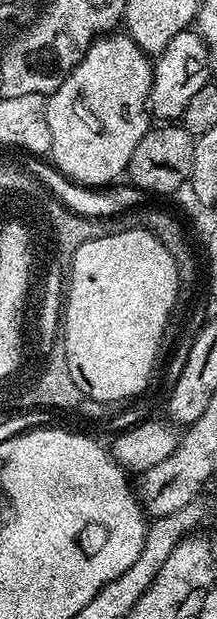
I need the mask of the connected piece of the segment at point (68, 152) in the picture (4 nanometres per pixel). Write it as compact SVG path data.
M108 34L96 38L65 82L46 97L50 163L81 185L107 186L110 180L122 177L137 142L149 131L154 77L152 61L130 36Z

